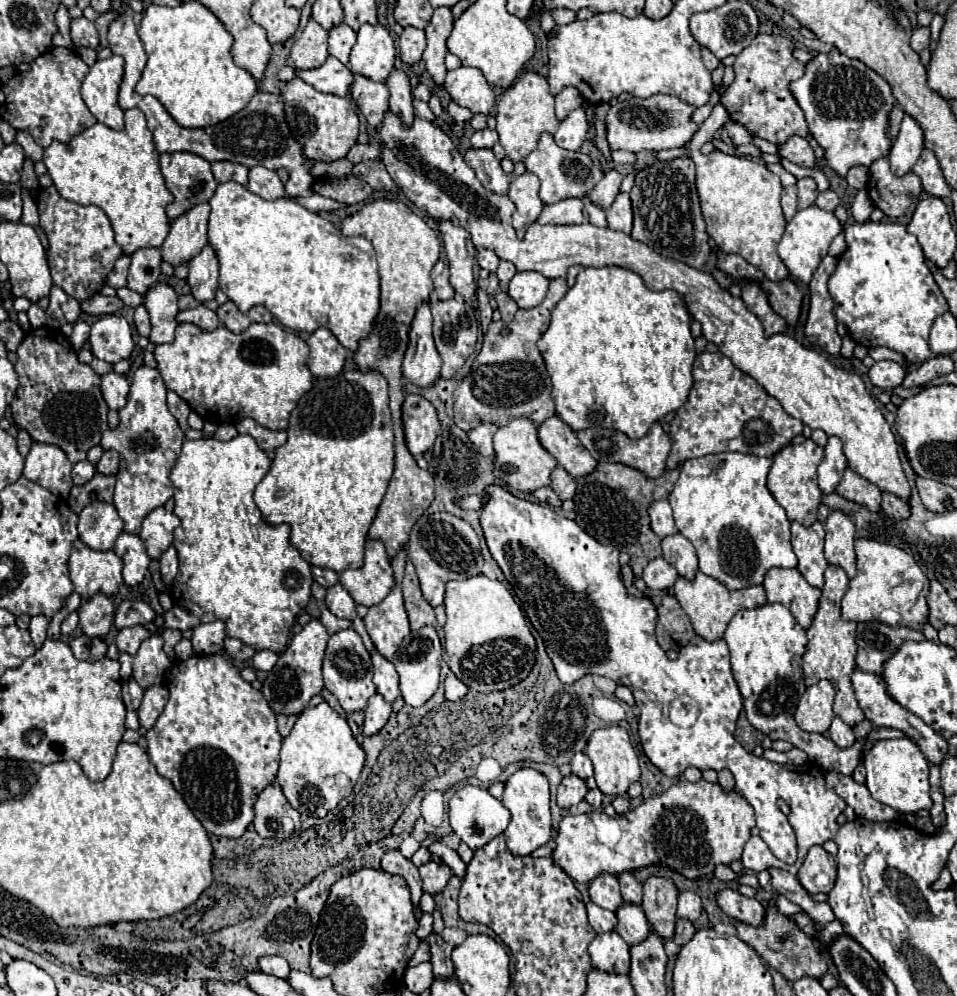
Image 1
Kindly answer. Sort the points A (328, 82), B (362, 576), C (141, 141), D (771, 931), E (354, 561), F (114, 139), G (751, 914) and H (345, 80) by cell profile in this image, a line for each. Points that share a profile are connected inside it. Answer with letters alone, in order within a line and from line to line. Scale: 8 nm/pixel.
A H
B
C F
D
E
G

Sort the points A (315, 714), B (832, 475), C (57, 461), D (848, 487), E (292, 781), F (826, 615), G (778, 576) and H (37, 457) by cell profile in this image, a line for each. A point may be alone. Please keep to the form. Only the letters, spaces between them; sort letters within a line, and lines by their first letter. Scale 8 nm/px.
A E
B
C H
D
F
G

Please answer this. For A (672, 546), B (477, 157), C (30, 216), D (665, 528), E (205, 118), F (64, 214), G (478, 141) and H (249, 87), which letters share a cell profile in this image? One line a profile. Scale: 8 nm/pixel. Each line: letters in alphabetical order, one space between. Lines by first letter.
A
B
C
D
E H
F
G

